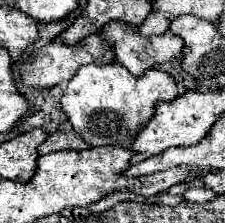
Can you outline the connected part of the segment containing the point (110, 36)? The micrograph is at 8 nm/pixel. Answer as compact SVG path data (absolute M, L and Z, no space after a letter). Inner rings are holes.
M109 22L99 34L111 44L115 60L135 76L153 68L153 64L177 58L183 50L183 42L175 34L165 32L163 36L145 38L133 26L123 22Z

